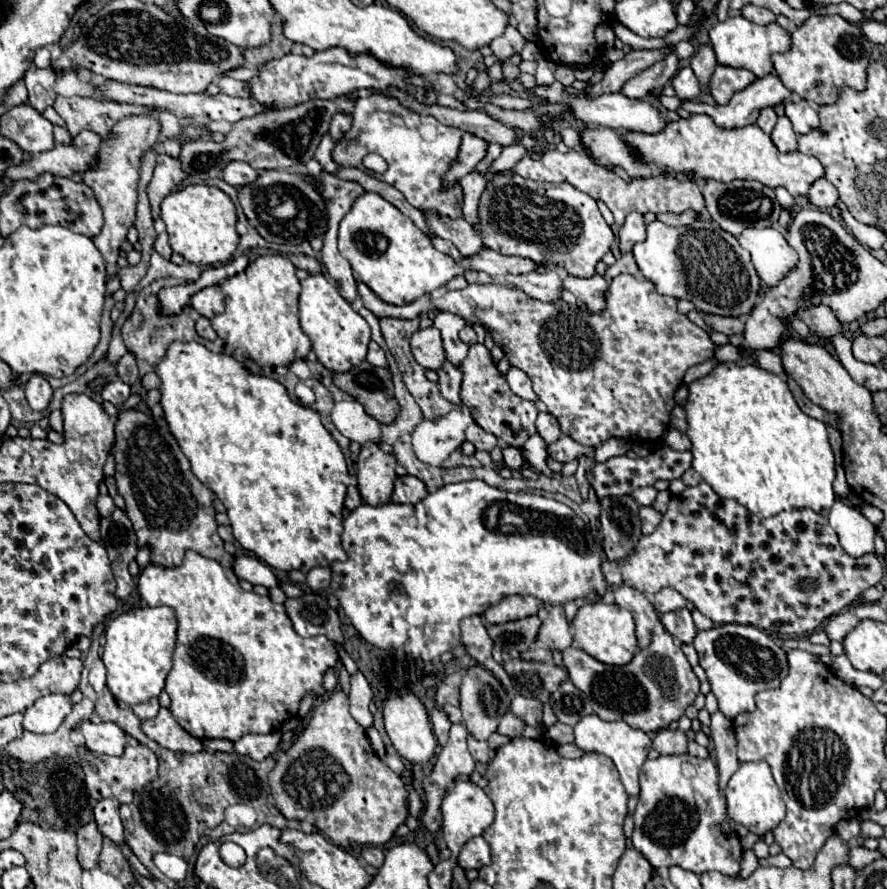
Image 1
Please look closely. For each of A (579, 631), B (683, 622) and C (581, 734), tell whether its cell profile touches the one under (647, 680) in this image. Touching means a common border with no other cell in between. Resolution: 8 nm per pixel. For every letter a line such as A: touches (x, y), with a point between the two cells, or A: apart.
A: touches (602, 661)
B: touches (665, 630)
C: touches (623, 722)

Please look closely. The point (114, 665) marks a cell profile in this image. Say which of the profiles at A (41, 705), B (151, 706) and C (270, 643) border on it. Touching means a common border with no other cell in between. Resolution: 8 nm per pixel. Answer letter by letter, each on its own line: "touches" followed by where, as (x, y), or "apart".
A: apart
B: touches (145, 701)
C: touches (175, 636)

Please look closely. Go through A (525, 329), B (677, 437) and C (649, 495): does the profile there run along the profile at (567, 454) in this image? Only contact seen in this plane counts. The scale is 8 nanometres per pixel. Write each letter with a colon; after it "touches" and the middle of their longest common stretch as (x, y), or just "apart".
A: touches (575, 441)
B: apart
C: apart

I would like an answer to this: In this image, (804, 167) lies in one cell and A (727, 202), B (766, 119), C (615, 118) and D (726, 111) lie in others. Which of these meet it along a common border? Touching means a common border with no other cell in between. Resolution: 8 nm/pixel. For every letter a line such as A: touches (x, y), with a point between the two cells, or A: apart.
A: touches (739, 179)
B: touches (761, 129)
C: touches (647, 133)
D: touches (718, 125)

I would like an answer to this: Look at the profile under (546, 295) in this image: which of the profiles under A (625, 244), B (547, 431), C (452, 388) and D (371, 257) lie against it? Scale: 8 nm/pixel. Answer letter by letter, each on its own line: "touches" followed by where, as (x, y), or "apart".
A: apart
B: apart
C: apart
D: touches (527, 272)

